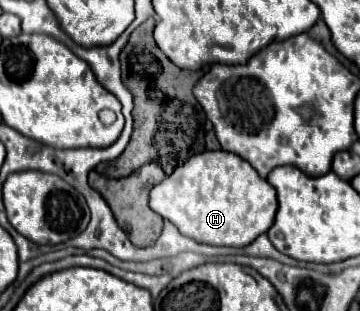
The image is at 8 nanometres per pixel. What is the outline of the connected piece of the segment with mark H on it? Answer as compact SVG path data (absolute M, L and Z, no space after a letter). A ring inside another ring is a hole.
M220 149L192 155L164 177L162 183L154 185L150 191L150 207L194 241L244 247L270 229L278 201L272 185L262 179L246 159Z

